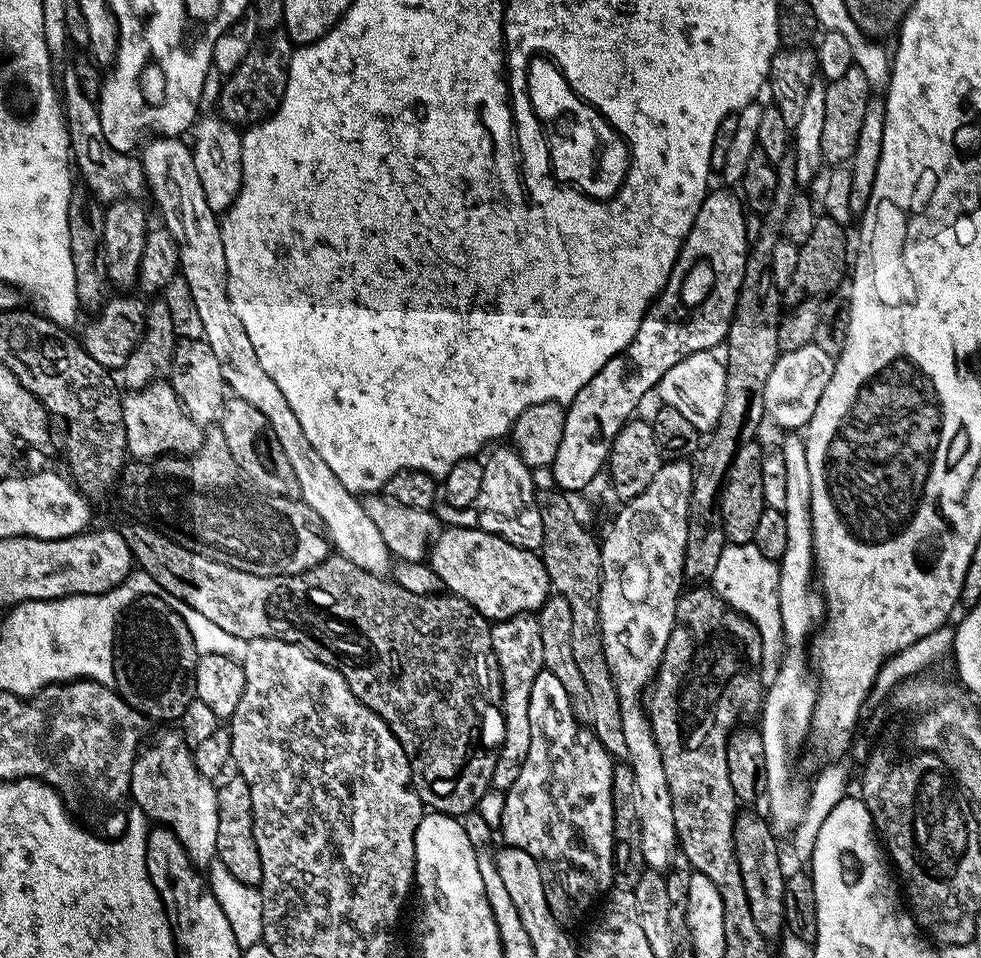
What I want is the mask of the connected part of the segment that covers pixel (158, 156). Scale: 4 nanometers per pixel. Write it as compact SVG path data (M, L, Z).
M171 136L149 139L143 145L142 163L150 194L152 192L156 198L160 216L164 219L161 220L163 227L174 237L180 251L179 275L186 278L186 286L190 286L190 294L194 297L194 306L202 317L202 339L208 343L210 350L214 350L214 358L218 358L222 378L231 395L235 399L250 402L250 406L266 414L298 478L299 499L308 504L310 510L318 514L318 518L322 518L331 547L339 555L354 562L354 566L362 566L362 570L375 576L387 577L390 572L390 553L386 542L382 542L382 534L378 534L378 526L370 522L363 503L350 490L346 490L338 478L334 478L334 470L330 470L330 466L326 466L324 459L318 455L318 450L310 446L298 417L294 410L290 410L290 402L286 402L282 390L278 390L278 382L274 382L274 378L262 370L262 362L258 362L258 354L254 354L254 345L246 335L238 314L234 314L234 306L228 297L226 250L222 246L220 220L217 213L210 210L206 194L202 194L202 182L198 182L198 169L194 166L192 149L184 142L183 139Z

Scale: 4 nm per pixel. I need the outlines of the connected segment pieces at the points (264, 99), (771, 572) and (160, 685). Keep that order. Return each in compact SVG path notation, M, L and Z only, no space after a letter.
M283 30L257 35L250 50L246 50L246 58L238 62L234 71L227 73L225 80L228 81L220 88L219 115L237 126L259 124L265 116L271 116L284 96L293 51L294 45Z
M725 544L724 549L722 550L722 558L718 558L718 567L714 570L714 574L712 575L712 579L710 581L710 587L712 591L717 592L719 596L724 599L730 607L734 610L738 610L740 615L746 617L746 619L751 620L753 622L761 622L760 620L764 620L765 624L775 629L780 625L780 607L778 606L778 582L780 581L780 566L779 563L775 560L771 560L770 558L766 558L766 554L761 554L758 551L758 546L754 546L751 544Z
M141 596L121 615L116 626L116 637L112 643L112 665L114 666L114 688L141 717L152 720L179 721L180 715L190 706L194 698L194 674L198 653L196 643L182 622L179 612L170 607L167 599L158 596Z

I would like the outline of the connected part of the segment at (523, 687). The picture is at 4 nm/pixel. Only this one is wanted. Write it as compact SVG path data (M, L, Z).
M525 614L495 621L492 624L492 645L500 667L500 709L504 711L506 726L500 757L494 766L492 788L507 790L514 785L530 750L530 689L534 687L534 678L538 678L538 674L544 671L539 619L535 615Z

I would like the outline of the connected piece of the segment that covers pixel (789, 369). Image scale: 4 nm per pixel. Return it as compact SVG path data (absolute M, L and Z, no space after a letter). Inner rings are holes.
M817 344L802 346L802 350L781 352L770 370L770 378L764 391L764 411L780 428L803 429L810 422L814 410L818 410L818 398L822 398L826 385L834 374L835 359Z

